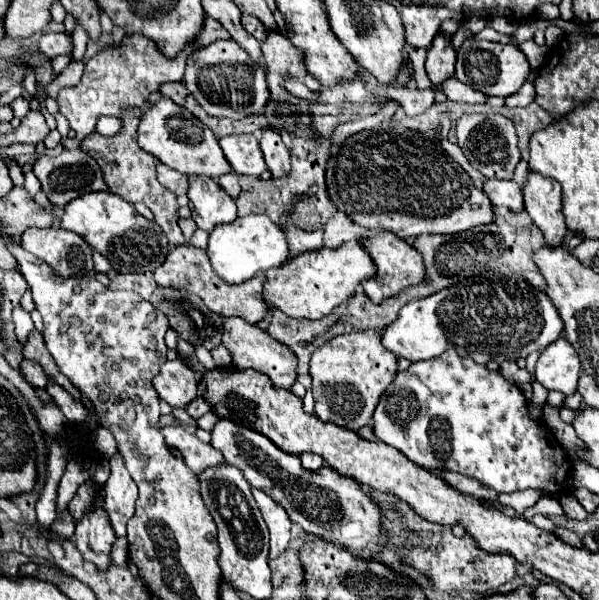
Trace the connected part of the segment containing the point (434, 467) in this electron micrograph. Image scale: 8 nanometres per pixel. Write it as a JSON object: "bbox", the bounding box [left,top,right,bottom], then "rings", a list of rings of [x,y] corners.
{"bbox":[373,349,571,495],"rings":[[[447,349],[447,353],[431,361],[417,361],[407,371],[397,373],[373,413],[373,433],[379,441],[397,447],[413,463],[429,471],[455,471],[475,477],[499,493],[539,489],[549,495],[561,495],[567,491],[571,475],[567,453],[557,441],[553,447],[549,427],[529,417],[527,399],[521,389],[501,373],[487,371],[485,365],[477,365],[469,357],[459,357],[455,349]]]}

